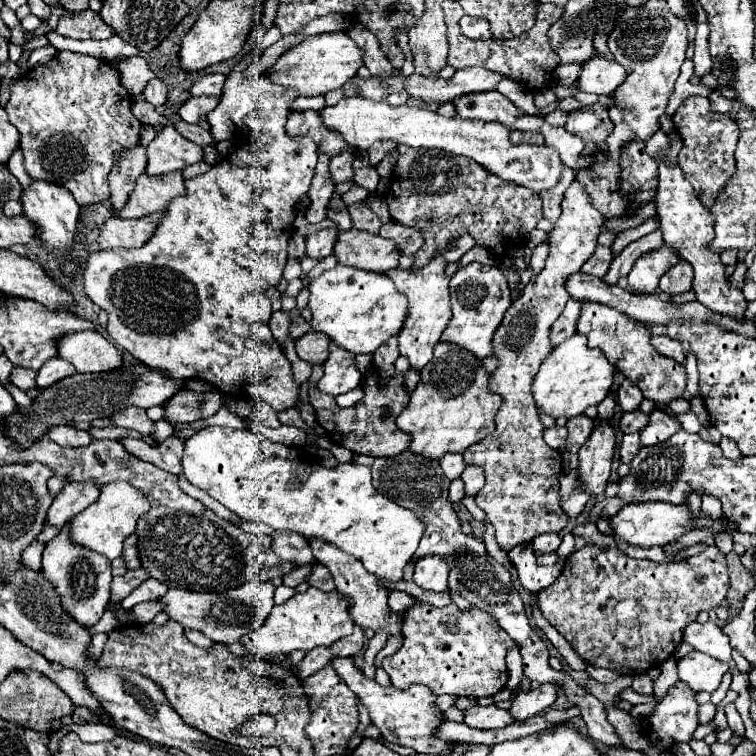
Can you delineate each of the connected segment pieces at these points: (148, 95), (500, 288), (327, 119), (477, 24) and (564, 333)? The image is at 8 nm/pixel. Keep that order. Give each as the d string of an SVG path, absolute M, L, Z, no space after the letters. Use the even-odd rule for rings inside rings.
M153 77L153 79L147 83L143 95L145 95L145 99L147 99L151 105L157 107L157 105L163 105L163 103L165 103L165 99L167 99L167 87L165 87L165 83L161 83L161 79Z
M469 263L469 265L461 267L451 279L453 317L447 325L447 329L443 331L441 341L461 347L461 349L473 353L477 359L491 355L493 329L497 329L497 325L501 323L501 317L505 315L505 309L509 307L509 299L511 299L511 291L509 291L503 271L499 267L481 265L481 263Z
M343 97L337 105L323 107L319 111L319 117L323 119L327 129L337 131L351 147L361 151L369 149L375 141L381 139L393 139L413 149L441 149L453 155L465 155L479 165L485 165L485 169L497 173L501 179L519 183L537 193L541 193L541 189L549 189L549 185L555 185L557 177L561 175L563 163L553 149L549 149L547 145L513 145L507 133L495 137L495 131L509 131L509 127L495 121L487 123L481 119L461 117L445 119L425 107L391 107L387 101L371 101L365 97Z
M463 15L461 21L461 33L469 39L491 39L489 33L489 23L481 17L471 17L471 15Z
M569 299L567 305L565 305L565 311L561 313L561 317L553 323L553 329L551 329L551 339L553 339L553 345L559 345L561 341L573 337L577 331L575 331L575 325L577 325L577 319L581 315L581 309L583 309L585 301L581 299Z

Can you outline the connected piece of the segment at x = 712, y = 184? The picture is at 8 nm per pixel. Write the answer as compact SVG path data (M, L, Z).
M701 95L685 99L671 119L683 139L683 147L679 151L679 165L683 169L683 175L693 185L693 189L701 195L701 201L707 207L715 201L717 193L735 173L733 153L735 153L739 129L731 117L711 111L709 99Z

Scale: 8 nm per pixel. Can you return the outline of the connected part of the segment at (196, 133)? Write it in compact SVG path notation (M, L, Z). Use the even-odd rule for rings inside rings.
M175 119L171 125L173 125L181 135L185 135L189 141L193 141L193 143L197 143L197 145L215 145L215 141L211 139L209 131L203 129L201 125L189 125L189 123L179 121L179 119Z

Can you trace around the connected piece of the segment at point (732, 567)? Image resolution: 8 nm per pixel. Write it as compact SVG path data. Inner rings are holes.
M727 553L727 565L729 565L729 591L727 591L727 605L729 609L741 609L743 605L743 597L749 589L753 589L753 577L751 573L741 565L739 561L739 555L737 553Z

